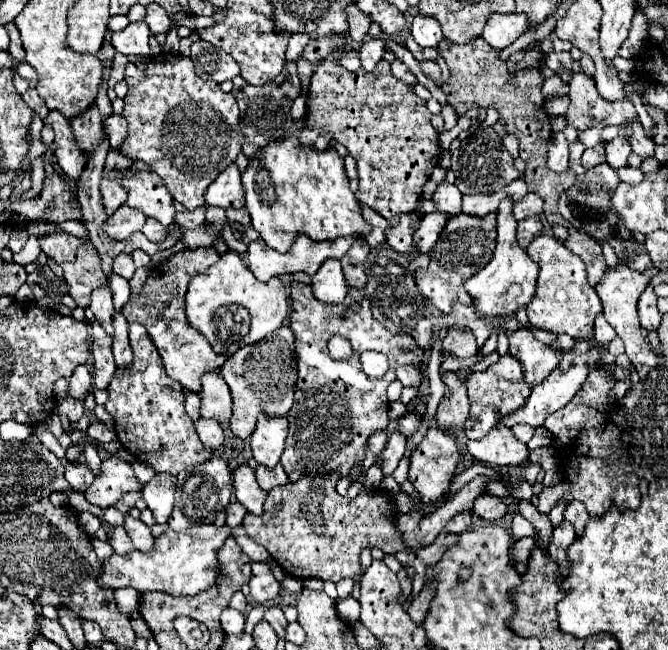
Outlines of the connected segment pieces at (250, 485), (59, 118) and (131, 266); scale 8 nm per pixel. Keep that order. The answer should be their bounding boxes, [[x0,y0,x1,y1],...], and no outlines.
[[233,465,267,515],[43,111,87,181],[113,253,135,279]]

